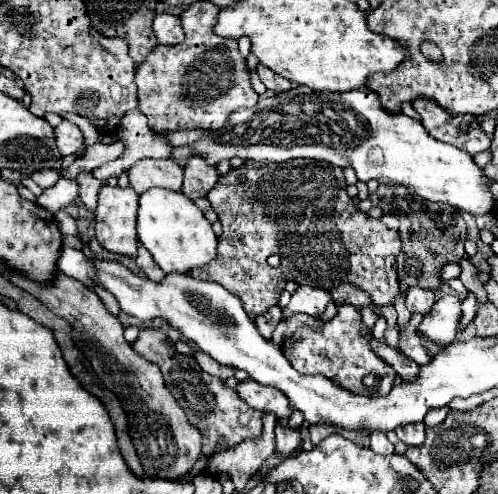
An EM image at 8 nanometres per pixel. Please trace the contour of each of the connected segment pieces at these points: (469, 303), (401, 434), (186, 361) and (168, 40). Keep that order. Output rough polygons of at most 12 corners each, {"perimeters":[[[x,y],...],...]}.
{"perimeters":[[[473,296],[461,304],[461,324],[459,332],[467,328],[467,324],[475,318],[477,302]],[[425,424],[395,428],[397,438],[407,446],[425,442]],[[161,330],[133,350],[155,362],[201,456],[261,436],[261,412],[175,352]],[[173,14],[153,20],[153,34],[161,44],[181,44],[185,34]]]}

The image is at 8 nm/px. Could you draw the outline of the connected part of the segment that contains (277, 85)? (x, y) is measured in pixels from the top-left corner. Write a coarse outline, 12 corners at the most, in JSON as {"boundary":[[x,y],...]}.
{"boundary":[[257,66],[261,82],[267,90],[285,92],[293,84],[273,74],[265,66]]}

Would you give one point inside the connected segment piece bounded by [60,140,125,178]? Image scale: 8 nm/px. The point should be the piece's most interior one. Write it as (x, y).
(98, 154)

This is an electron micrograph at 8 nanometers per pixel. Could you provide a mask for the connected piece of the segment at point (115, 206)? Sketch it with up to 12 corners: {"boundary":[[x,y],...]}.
{"boundary":[[103,186],[95,236],[105,250],[137,256],[139,196]]}

